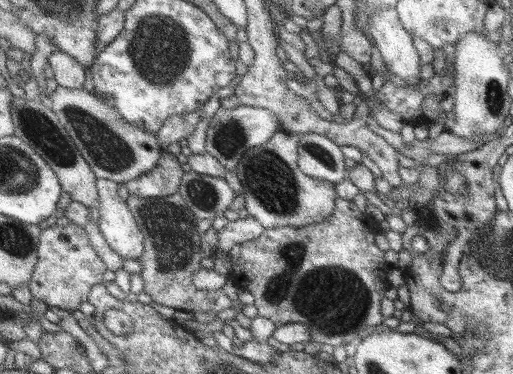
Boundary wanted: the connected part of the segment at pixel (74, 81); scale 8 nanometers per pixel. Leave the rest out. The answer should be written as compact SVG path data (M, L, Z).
M56 50L50 58L59 85L64 87L83 88L87 76L87 67L71 53Z

